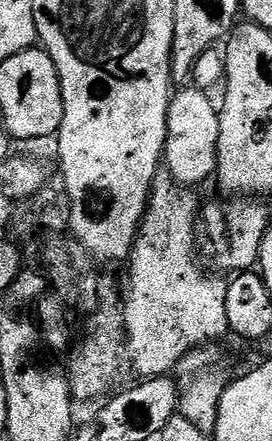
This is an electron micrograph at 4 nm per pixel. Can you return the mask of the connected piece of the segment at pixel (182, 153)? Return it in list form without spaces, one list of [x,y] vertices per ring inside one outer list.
[[[185,86],[181,93],[170,99],[167,114],[167,138],[163,164],[178,184],[196,186],[212,177],[217,171],[217,143],[221,121],[215,104],[208,100],[206,93],[196,86]]]

